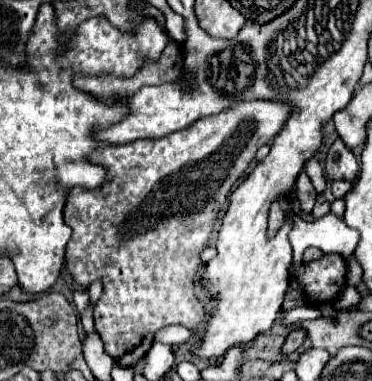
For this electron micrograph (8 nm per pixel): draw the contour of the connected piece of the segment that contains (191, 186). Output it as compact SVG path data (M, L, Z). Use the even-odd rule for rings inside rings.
M251 99L233 103L221 113L201 117L167 137L139 139L125 145L103 145L89 153L87 159L91 163L107 169L107 181L99 189L71 187L67 193L63 219L73 233L65 250L65 267L75 281L79 275L79 283L103 281L105 289L95 305L95 331L117 365L137 365L161 327L183 325L187 329L197 329L207 321L203 305L197 301L193 289L195 275L199 267L203 267L199 253L207 247L219 209L225 205L231 187L245 173L257 149L281 131L289 113L291 105L285 101ZM147 197L149 211L141 211Z

